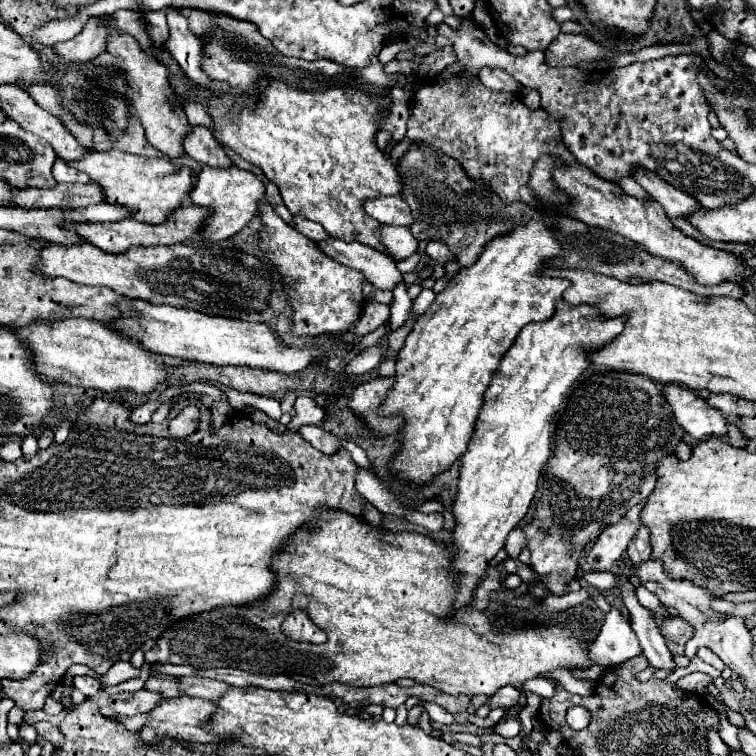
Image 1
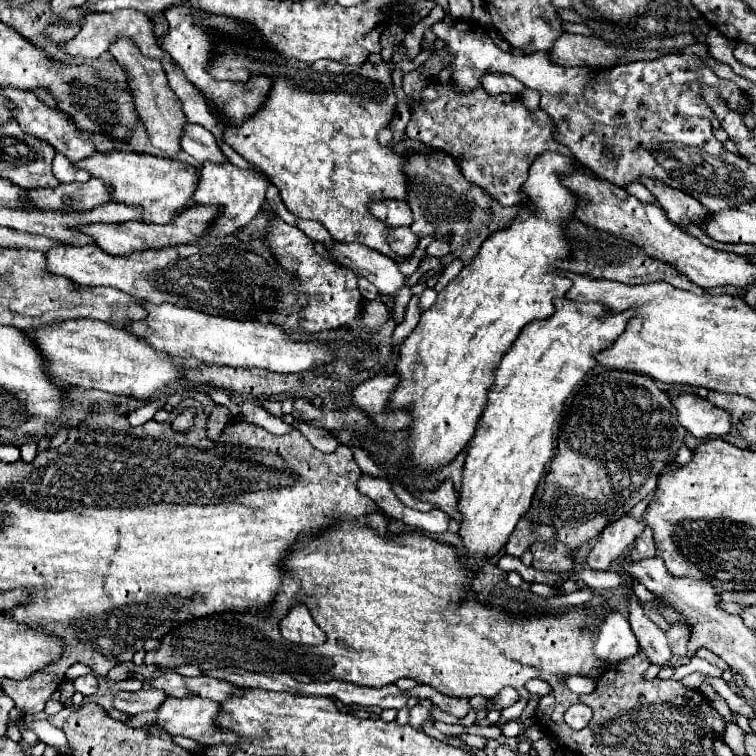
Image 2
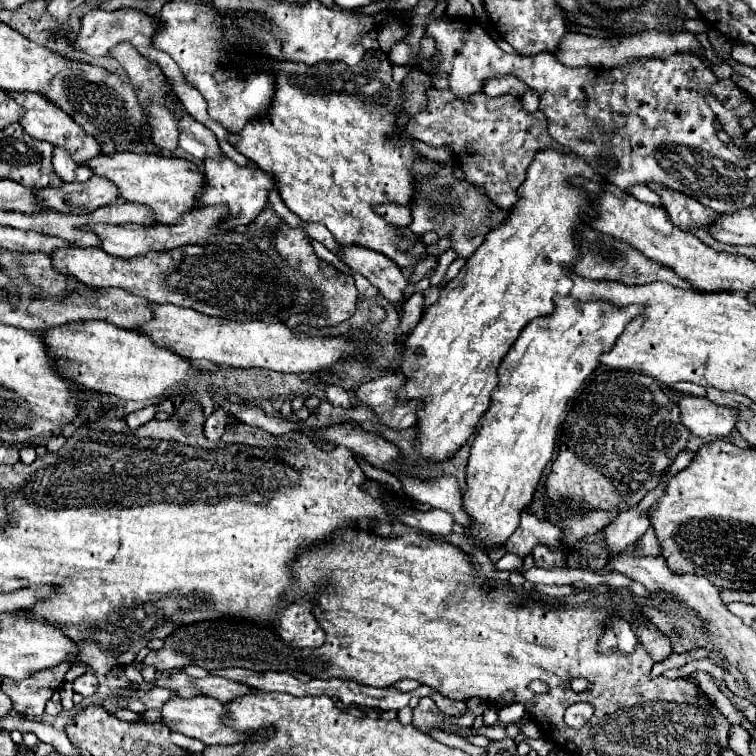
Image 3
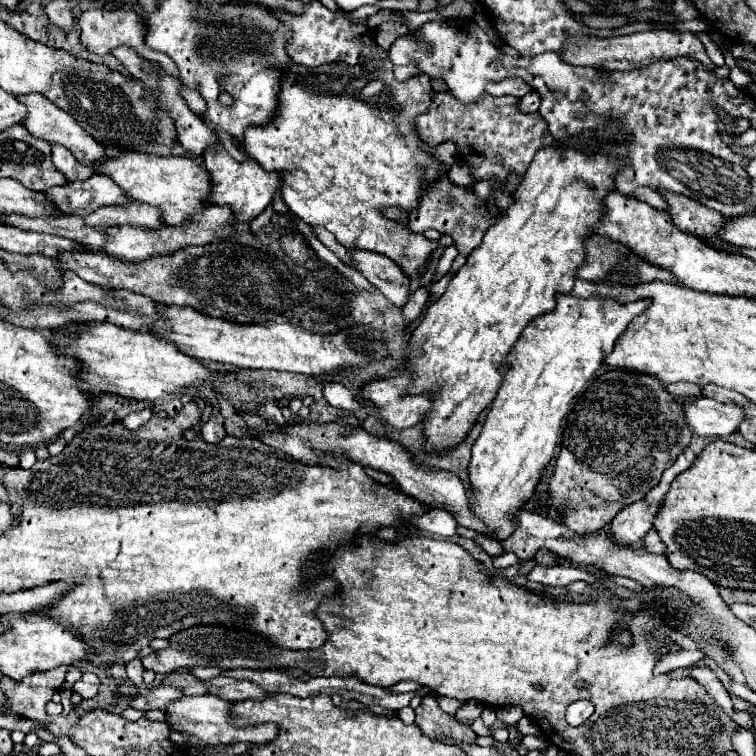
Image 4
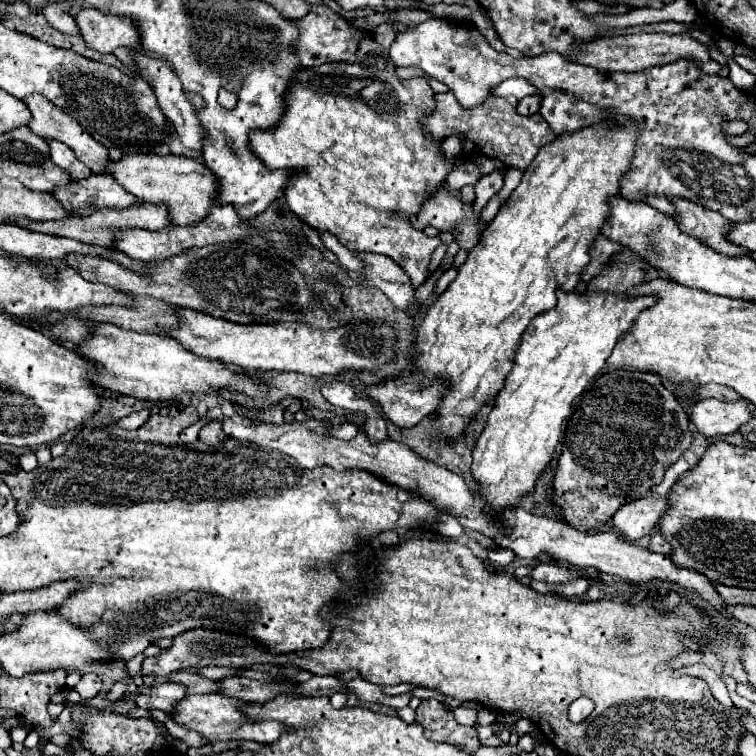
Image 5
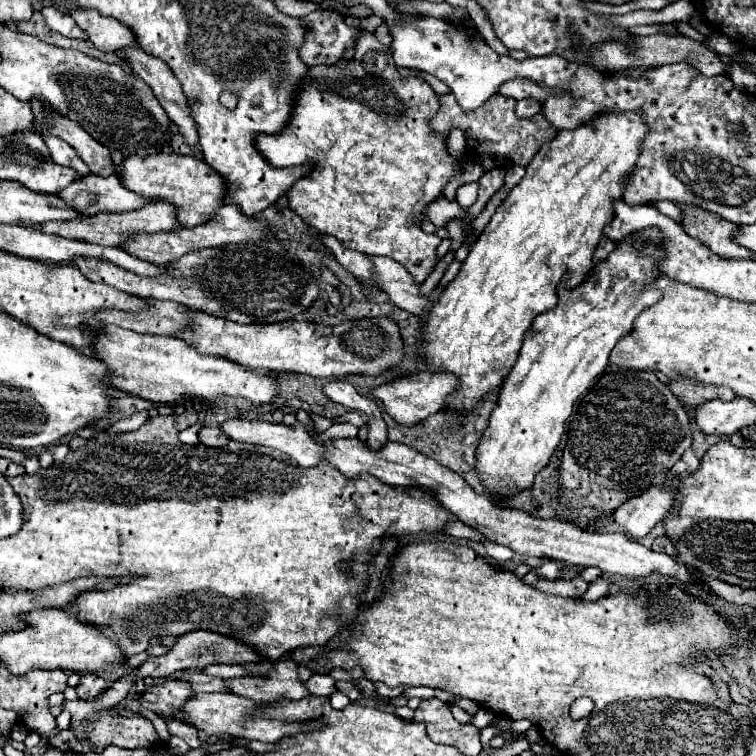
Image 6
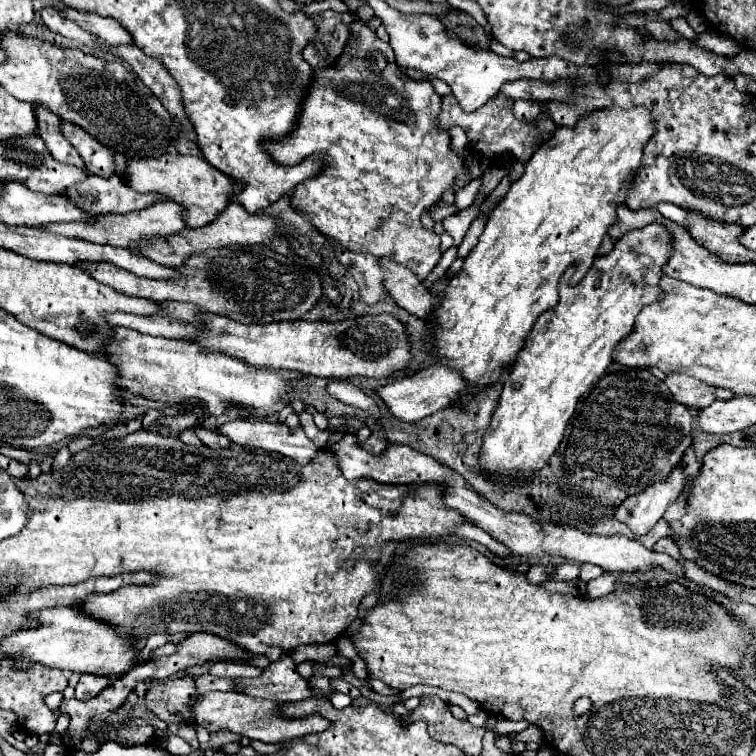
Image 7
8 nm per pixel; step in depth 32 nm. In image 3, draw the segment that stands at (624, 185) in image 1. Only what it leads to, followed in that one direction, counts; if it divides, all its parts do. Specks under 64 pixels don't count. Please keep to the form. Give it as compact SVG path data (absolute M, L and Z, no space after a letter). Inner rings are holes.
M636 184L636 188L632 188L632 192L630 194L634 194L636 198L640 198L642 202L648 202L648 204L656 204L656 206L660 206L660 196L656 196L648 186L644 186L644 184Z

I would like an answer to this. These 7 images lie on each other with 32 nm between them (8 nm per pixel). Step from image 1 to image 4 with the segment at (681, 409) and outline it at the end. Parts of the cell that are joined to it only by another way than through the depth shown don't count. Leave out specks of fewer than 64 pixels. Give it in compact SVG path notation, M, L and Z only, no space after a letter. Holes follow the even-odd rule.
M704 396L684 400L682 410L692 432L704 438L728 436L744 420L744 408L736 404L720 404Z

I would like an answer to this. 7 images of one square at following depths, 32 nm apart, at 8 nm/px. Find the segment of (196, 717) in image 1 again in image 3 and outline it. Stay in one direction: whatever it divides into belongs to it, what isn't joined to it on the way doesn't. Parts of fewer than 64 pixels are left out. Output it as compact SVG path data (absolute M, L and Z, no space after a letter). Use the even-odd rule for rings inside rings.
M192 696L192 698L174 698L168 704L164 704L164 708L160 710L162 714L162 724L166 724L170 728L170 732L180 732L184 736L196 738L200 742L204 742L206 746L210 744L238 744L248 740L248 736L228 728L222 722L222 714L224 714L224 704L218 700L212 700L208 696Z

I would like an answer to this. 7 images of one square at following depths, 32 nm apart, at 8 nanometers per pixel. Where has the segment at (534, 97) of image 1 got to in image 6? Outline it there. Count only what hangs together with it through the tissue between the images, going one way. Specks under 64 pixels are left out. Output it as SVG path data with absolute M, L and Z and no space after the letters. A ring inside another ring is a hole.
M522 99L517 101L515 113L519 118L530 118L540 113L541 108L541 103L535 99Z

